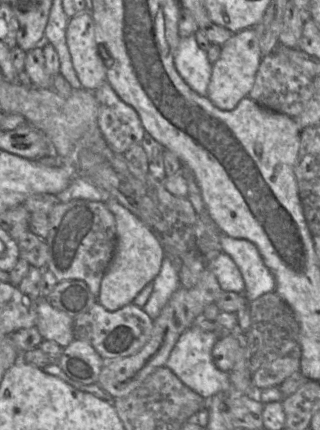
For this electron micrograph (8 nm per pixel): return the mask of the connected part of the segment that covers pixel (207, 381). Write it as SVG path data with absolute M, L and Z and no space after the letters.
M191 326L181 334L165 364L186 386L206 400L231 390L229 373L219 370L213 362L212 350L220 337L220 333Z

